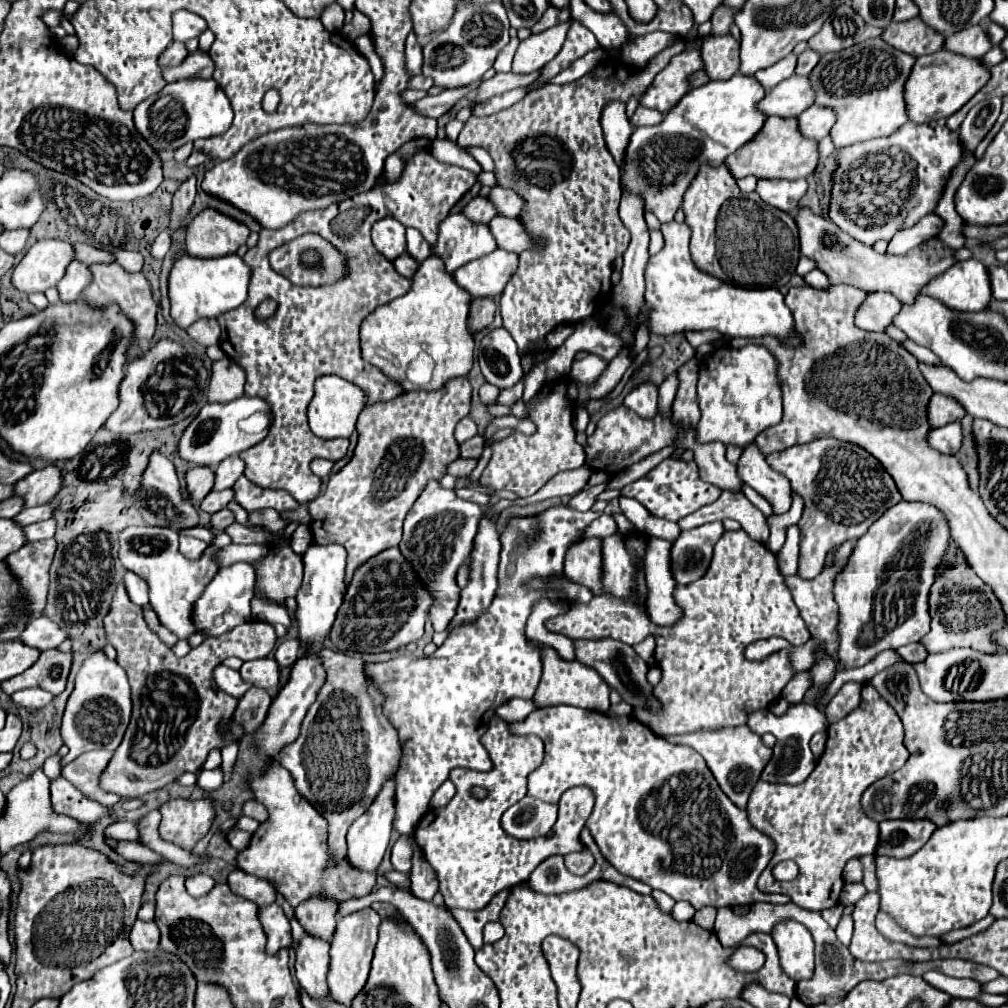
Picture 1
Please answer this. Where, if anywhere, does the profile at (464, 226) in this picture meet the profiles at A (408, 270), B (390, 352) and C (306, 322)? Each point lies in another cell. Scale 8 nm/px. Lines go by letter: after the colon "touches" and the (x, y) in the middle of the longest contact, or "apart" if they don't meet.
A: apart
B: touches (443, 263)
C: touches (437, 230)

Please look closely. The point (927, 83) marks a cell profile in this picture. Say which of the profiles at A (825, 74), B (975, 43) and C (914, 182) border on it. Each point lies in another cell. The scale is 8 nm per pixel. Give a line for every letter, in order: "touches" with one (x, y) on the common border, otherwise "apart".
A: touches (903, 90)
B: touches (959, 54)
C: touches (926, 122)

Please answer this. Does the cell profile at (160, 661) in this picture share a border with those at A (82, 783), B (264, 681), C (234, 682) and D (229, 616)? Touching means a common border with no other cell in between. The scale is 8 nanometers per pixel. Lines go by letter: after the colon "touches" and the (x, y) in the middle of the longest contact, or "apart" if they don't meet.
A: touches (99, 776)
B: touches (255, 659)
C: touches (218, 687)
D: touches (229, 630)

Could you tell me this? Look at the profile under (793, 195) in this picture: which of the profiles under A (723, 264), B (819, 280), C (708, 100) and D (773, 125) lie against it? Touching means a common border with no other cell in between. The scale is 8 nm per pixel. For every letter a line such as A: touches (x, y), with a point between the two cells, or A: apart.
A: touches (772, 205)
B: apart
C: apart
D: touches (781, 179)

